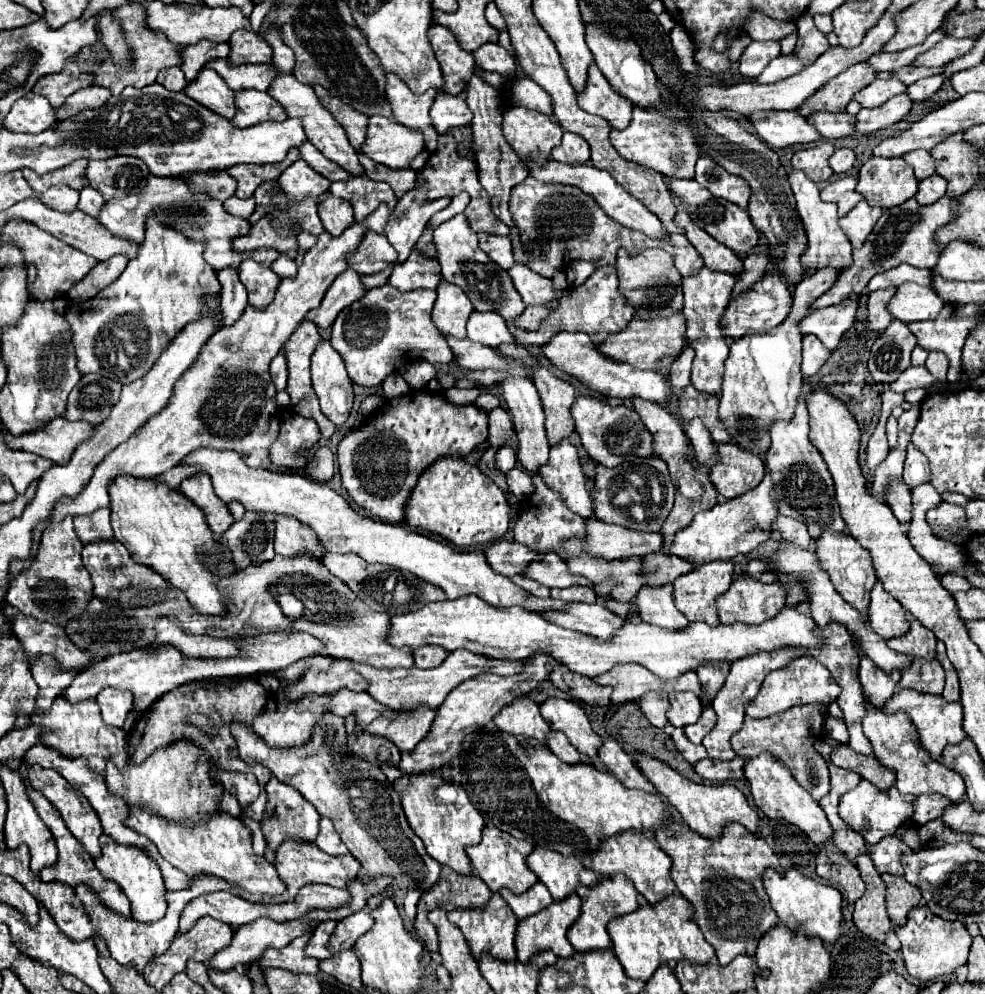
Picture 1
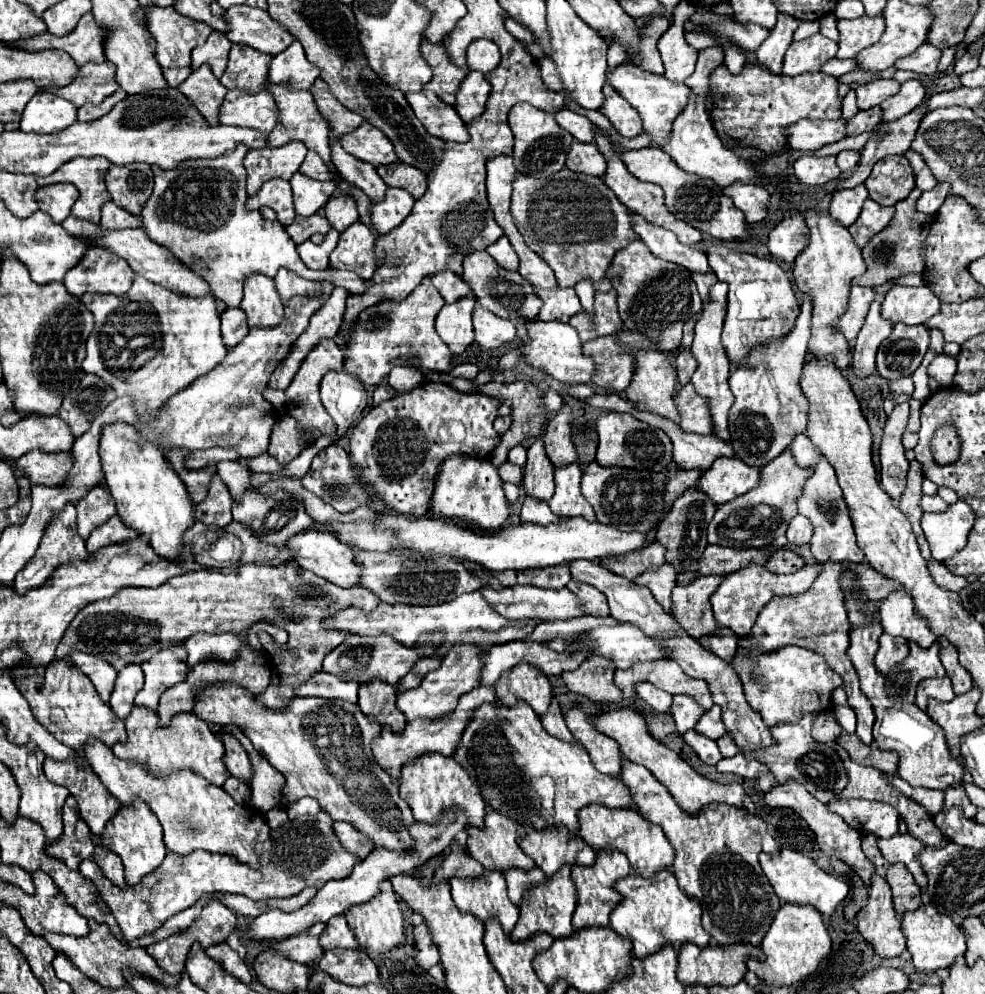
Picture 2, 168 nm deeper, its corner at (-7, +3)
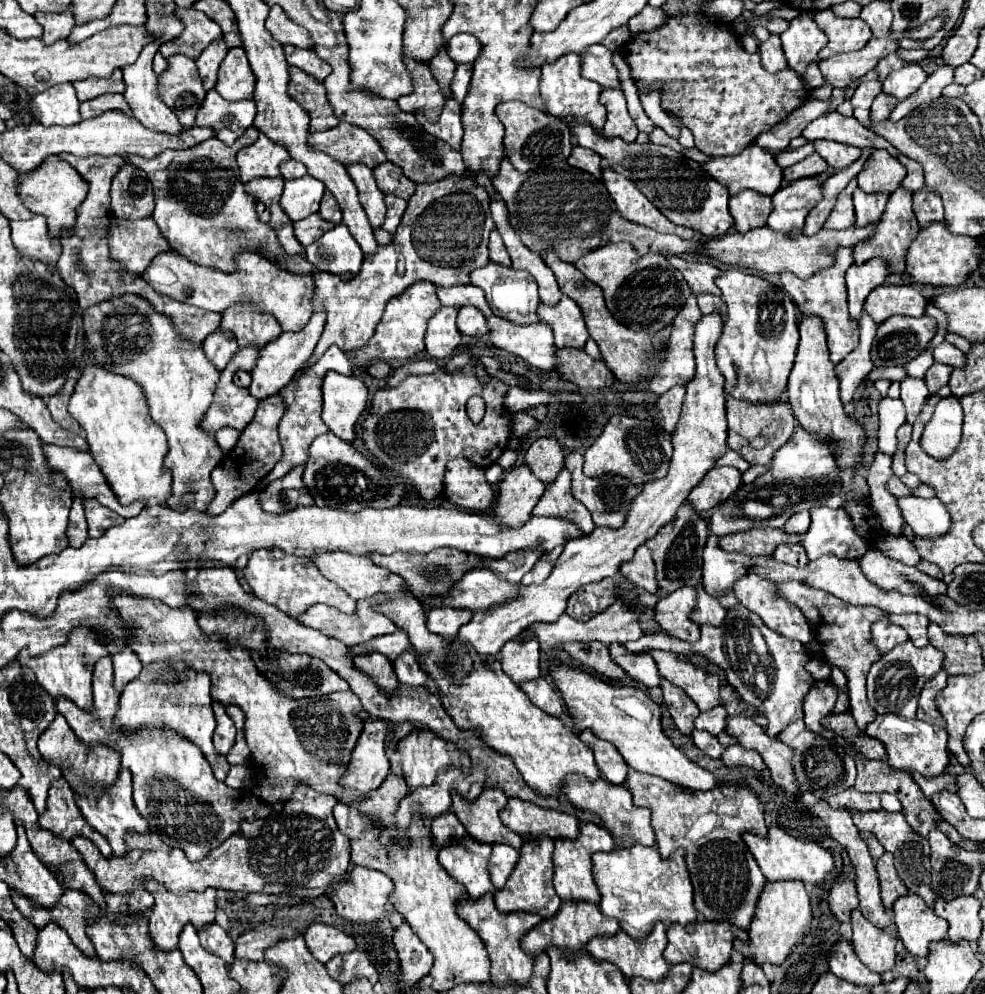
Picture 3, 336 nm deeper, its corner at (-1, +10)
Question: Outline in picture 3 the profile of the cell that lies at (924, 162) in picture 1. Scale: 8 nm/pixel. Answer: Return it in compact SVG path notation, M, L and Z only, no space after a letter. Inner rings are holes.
M899 154L899 162L907 168L907 176L905 176L905 180L903 180L901 186L903 186L905 190L911 190L911 192L923 188L923 186L925 186L923 166L917 166L917 162L913 162L913 160L911 160L909 156L905 156L905 154Z

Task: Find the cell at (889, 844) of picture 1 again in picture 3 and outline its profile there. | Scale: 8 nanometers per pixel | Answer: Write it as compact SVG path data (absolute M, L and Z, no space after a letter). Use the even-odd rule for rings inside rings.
M879 810L879 812L857 812L857 814L853 814L853 822L859 828L859 832L867 832L869 830L871 834L875 834L877 840L883 844L883 848L897 858L895 868L897 868L901 880L905 882L905 886L909 888L909 892L919 894L929 906L933 906L935 894L929 888L931 866L929 866L929 842L927 842L927 838L915 834L909 828L909 824L905 822L903 814L889 814L885 810Z

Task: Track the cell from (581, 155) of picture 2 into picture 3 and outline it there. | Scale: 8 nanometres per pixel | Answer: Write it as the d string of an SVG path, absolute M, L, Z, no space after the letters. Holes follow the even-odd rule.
M573 146L571 156L567 158L567 162L579 170L585 170L589 174L593 174L595 178L601 178L601 156L595 154L593 150L585 150L581 146Z

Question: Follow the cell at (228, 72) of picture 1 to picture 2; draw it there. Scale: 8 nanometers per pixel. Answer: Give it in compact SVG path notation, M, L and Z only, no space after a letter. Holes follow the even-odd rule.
M299 41L291 43L283 53L273 57L269 65L267 81L287 83L291 89L311 89L311 83L319 77L319 67L313 67Z

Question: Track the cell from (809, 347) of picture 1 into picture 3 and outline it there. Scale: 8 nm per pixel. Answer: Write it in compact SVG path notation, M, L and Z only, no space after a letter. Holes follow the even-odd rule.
M839 246L833 252L833 264L827 268L821 268L809 278L797 278L791 272L781 272L781 284L791 296L791 300L799 306L803 316L819 316L825 324L825 334L827 334L827 344L831 352L831 362L839 364L851 350L857 348L857 322L849 318L847 312L847 288L845 288L845 272L853 264L853 248Z

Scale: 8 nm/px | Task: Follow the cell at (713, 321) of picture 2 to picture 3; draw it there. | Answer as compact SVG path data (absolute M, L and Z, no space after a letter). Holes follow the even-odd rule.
M711 312L701 316L695 324L695 376L685 384L685 410L681 414L681 422L673 432L673 458L669 464L669 472L661 480L653 480L643 486L643 492L633 500L629 510L629 518L621 530L595 528L589 536L567 542L563 554L559 556L551 576L535 586L525 586L525 598L521 602L513 602L513 606L501 606L501 610L489 610L489 614L473 614L471 622L459 628L457 638L451 642L451 662L447 664L447 674L451 682L461 684L461 680L471 672L473 662L469 648L473 648L481 660L495 656L509 640L517 638L525 626L533 622L555 622L563 612L567 598L589 582L599 582L603 578L617 578L623 562L629 562L635 550L645 544L645 540L653 538L661 526L673 520L677 508L687 500L689 492L703 480L703 474L713 468L713 458L717 454L725 454L727 450L727 420L725 420L725 380L717 368L715 360L715 344L721 334L721 314Z

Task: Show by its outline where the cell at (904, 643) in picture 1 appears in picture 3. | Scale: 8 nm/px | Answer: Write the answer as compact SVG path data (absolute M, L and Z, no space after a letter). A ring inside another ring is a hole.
M905 642L901 646L895 646L889 654L881 656L867 674L867 698L869 704L875 708L877 714L901 714L905 718L913 718L917 710L917 700L921 694L921 686L941 670L943 666L943 654L933 648L931 644L925 648L913 646L913 642Z

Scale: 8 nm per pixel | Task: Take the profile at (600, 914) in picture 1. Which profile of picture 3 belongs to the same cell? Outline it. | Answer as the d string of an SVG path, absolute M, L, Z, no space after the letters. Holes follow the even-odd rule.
M583 822L581 824L581 838L577 838L577 842L555 842L555 854L553 854L553 862L555 862L555 892L559 894L559 898L563 902L593 902L599 904L601 902L601 894L599 888L593 880L593 854L597 852L611 852L615 848L611 834L593 824L593 822Z

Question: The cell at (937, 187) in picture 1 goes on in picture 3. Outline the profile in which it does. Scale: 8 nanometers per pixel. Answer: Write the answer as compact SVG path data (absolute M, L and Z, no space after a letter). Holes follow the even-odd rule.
M927 186L913 192L913 212L921 228L925 228L933 220L943 220L943 204L937 196L939 194L935 190L929 190Z

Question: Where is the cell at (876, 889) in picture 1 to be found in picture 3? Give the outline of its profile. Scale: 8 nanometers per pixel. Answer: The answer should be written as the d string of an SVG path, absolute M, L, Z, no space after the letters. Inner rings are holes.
M859 908L851 912L851 926L853 926L853 950L859 960L873 972L887 972L895 964L895 946L897 936L891 930L881 930L879 926L871 924Z

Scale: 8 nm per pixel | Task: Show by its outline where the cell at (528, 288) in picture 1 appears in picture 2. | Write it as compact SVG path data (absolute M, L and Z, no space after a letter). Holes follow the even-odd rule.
M561 287L551 289L551 291L537 289L537 295L543 301L539 321L563 321L563 323L569 323L569 319L575 313L583 311L583 307L579 303L579 297L575 295L575 289L561 289Z

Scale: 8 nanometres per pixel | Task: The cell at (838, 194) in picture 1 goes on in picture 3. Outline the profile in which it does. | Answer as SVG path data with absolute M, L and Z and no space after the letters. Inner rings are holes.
M853 178L847 188L837 196L837 204L831 212L831 216L825 222L825 228L829 230L847 230L855 224L855 212L853 212L853 190L857 188L857 180Z

